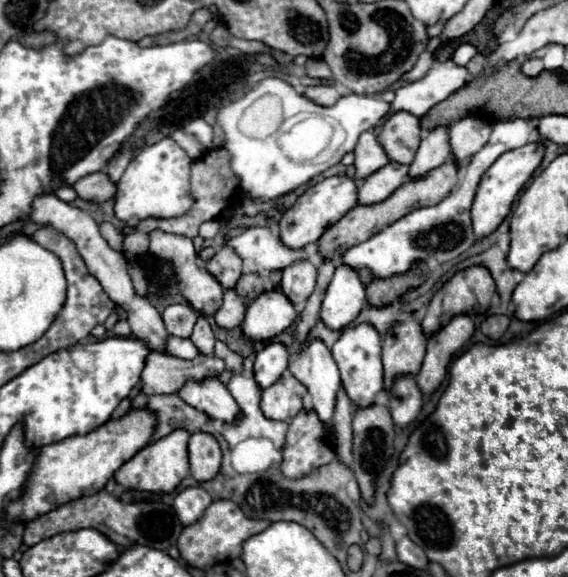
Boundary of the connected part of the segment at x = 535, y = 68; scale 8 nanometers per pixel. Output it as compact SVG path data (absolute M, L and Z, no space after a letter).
M528 59L522 63L522 73L526 77L538 77L544 71L544 65L540 59Z

